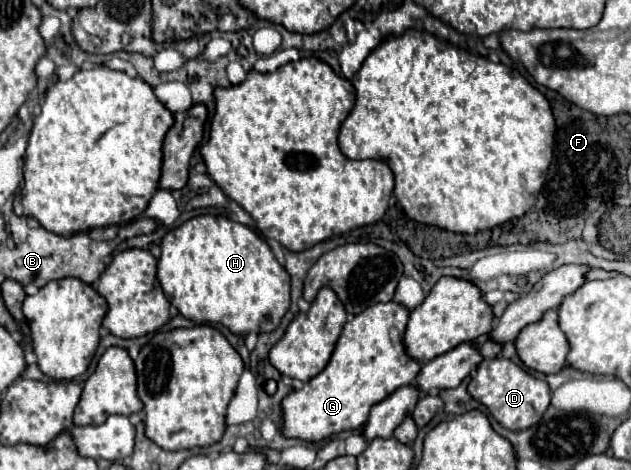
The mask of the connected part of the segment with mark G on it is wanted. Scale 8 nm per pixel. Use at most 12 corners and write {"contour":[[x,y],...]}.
{"contour":[[373,304],[281,402],[283,436],[357,430],[413,384],[409,310]]}

